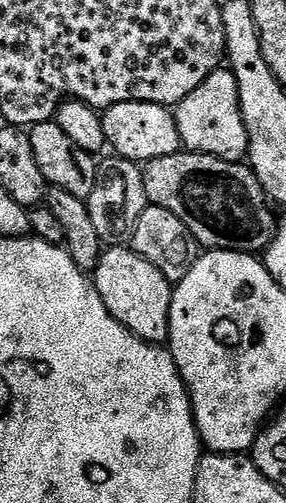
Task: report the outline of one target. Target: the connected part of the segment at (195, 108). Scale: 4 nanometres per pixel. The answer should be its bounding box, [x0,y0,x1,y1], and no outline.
[173,67,250,163]

